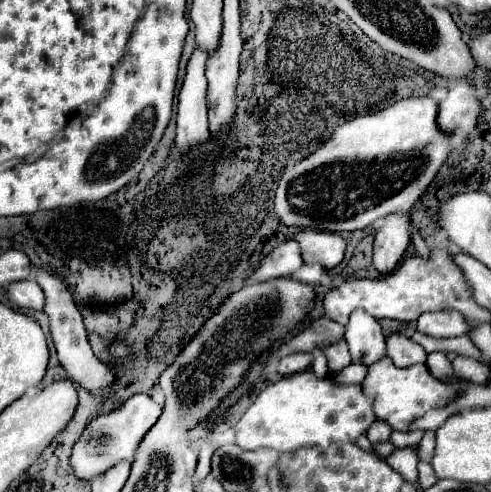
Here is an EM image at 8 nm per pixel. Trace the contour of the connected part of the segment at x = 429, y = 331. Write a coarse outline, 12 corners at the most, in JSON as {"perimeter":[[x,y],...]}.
{"perimeter":[[456,311],[424,313],[418,331],[436,339],[468,333]]}

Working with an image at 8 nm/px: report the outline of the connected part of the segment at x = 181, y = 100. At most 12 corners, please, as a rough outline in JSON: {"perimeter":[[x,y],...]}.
{"perimeter":[[196,47],[178,95],[176,147],[208,137],[208,55]]}

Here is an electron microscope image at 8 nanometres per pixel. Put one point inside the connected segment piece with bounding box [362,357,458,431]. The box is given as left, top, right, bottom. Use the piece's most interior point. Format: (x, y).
(399, 396)

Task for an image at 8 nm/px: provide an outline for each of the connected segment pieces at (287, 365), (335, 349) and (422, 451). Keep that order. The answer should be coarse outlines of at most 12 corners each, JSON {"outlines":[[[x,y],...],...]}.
{"outlines":[[[294,353],[278,363],[280,375],[294,375],[312,365],[312,355]],[[346,341],[328,345],[322,351],[330,371],[340,371],[350,365]],[[426,431],[419,442],[418,457],[430,462],[435,432]]]}

